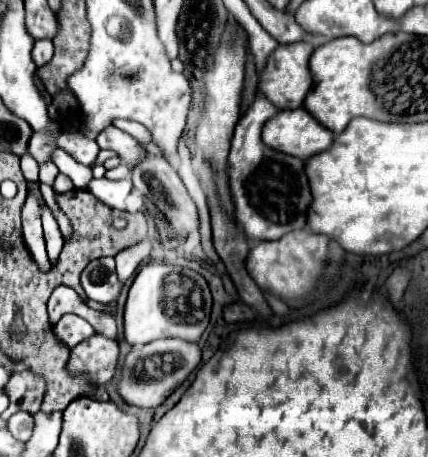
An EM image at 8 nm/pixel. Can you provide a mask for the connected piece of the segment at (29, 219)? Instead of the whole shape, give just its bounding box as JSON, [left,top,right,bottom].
[22,189,52,271]

